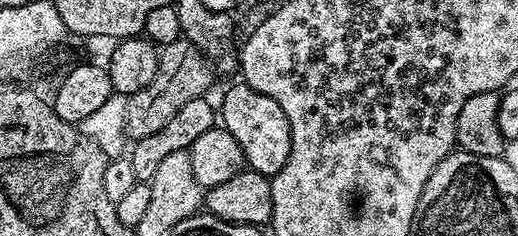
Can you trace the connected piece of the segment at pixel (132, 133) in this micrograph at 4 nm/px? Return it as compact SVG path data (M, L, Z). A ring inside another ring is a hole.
M181 38L160 50L159 71L154 80L139 92L127 95L125 135L134 142L158 132L178 112L179 108L194 98L203 98L212 86L213 63L194 44Z

